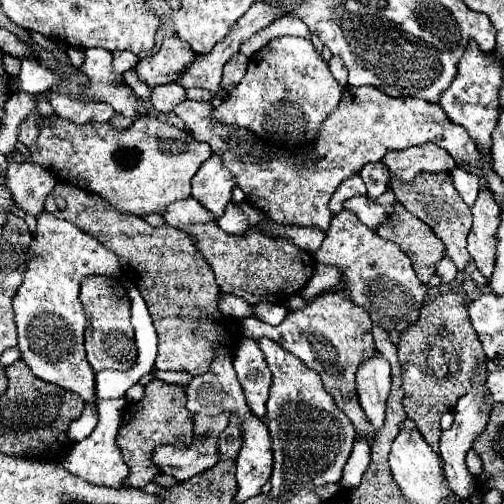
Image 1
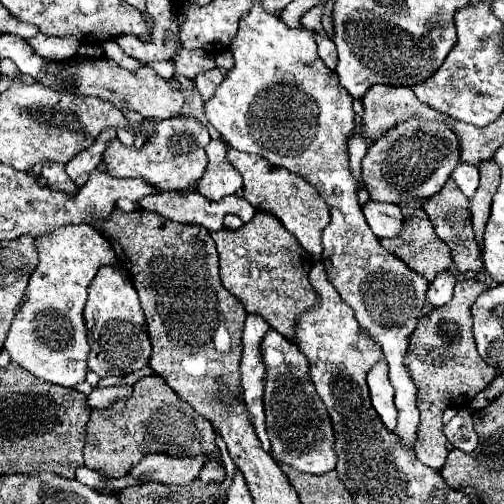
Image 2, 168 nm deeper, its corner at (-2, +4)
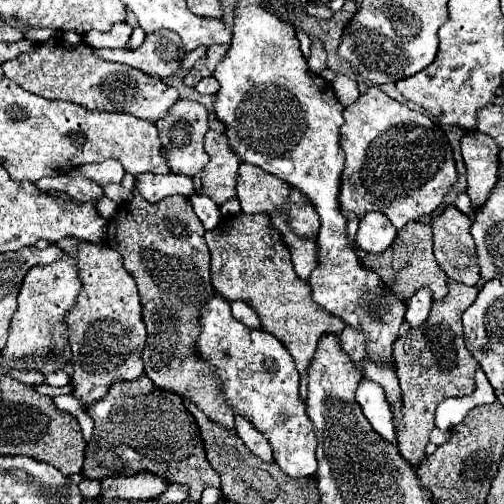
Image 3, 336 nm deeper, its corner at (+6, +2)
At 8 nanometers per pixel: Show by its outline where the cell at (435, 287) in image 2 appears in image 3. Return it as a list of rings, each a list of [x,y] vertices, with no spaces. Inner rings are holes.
[[[426,289],[416,291],[414,297],[406,303],[406,315],[404,315],[406,323],[410,327],[420,327],[426,321],[428,313],[430,313],[430,307],[432,307],[430,291],[426,291]]]

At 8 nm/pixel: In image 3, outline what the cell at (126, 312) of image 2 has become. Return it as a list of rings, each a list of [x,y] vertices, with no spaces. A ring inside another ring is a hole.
[[[64,237],[58,247],[76,259],[78,277],[82,289],[76,297],[76,305],[66,313],[68,345],[72,351],[72,395],[80,401],[82,409],[92,405],[108,393],[110,385],[120,379],[134,379],[144,373],[142,349],[146,341],[146,327],[142,321],[140,295],[134,277],[124,269],[120,253],[102,243],[80,241],[76,237]]]

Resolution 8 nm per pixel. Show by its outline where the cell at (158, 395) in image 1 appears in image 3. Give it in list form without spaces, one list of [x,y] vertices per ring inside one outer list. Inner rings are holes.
[[[142,375],[134,381],[118,381],[86,413],[94,419],[94,437],[86,445],[82,473],[86,479],[104,479],[112,475],[154,473],[168,483],[188,487],[188,499],[198,503],[206,487],[220,487],[218,473],[210,467],[198,425],[176,393],[168,393]]]

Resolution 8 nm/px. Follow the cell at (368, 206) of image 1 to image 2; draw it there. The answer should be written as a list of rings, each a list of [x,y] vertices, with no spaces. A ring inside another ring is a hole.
[[[368,201],[364,207],[364,217],[376,237],[396,237],[402,227],[400,207],[394,203]]]

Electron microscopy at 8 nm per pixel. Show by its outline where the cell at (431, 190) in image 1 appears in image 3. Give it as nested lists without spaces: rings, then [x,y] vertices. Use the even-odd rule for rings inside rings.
[[[448,205],[440,215],[432,219],[432,231],[434,231],[434,255],[440,265],[440,269],[456,283],[464,285],[478,285],[480,281],[480,267],[476,257],[476,245],[470,235],[472,219],[458,211],[454,205]]]

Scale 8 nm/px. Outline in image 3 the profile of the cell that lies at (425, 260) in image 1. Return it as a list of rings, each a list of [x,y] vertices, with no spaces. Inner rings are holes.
[[[410,221],[404,229],[400,229],[396,241],[386,253],[366,253],[366,255],[358,253],[358,257],[362,267],[372,269],[376,275],[380,275],[380,281],[400,301],[408,301],[422,287],[428,287],[432,291],[432,301],[438,301],[448,293],[448,277],[438,267],[432,253],[432,229],[422,221]]]

